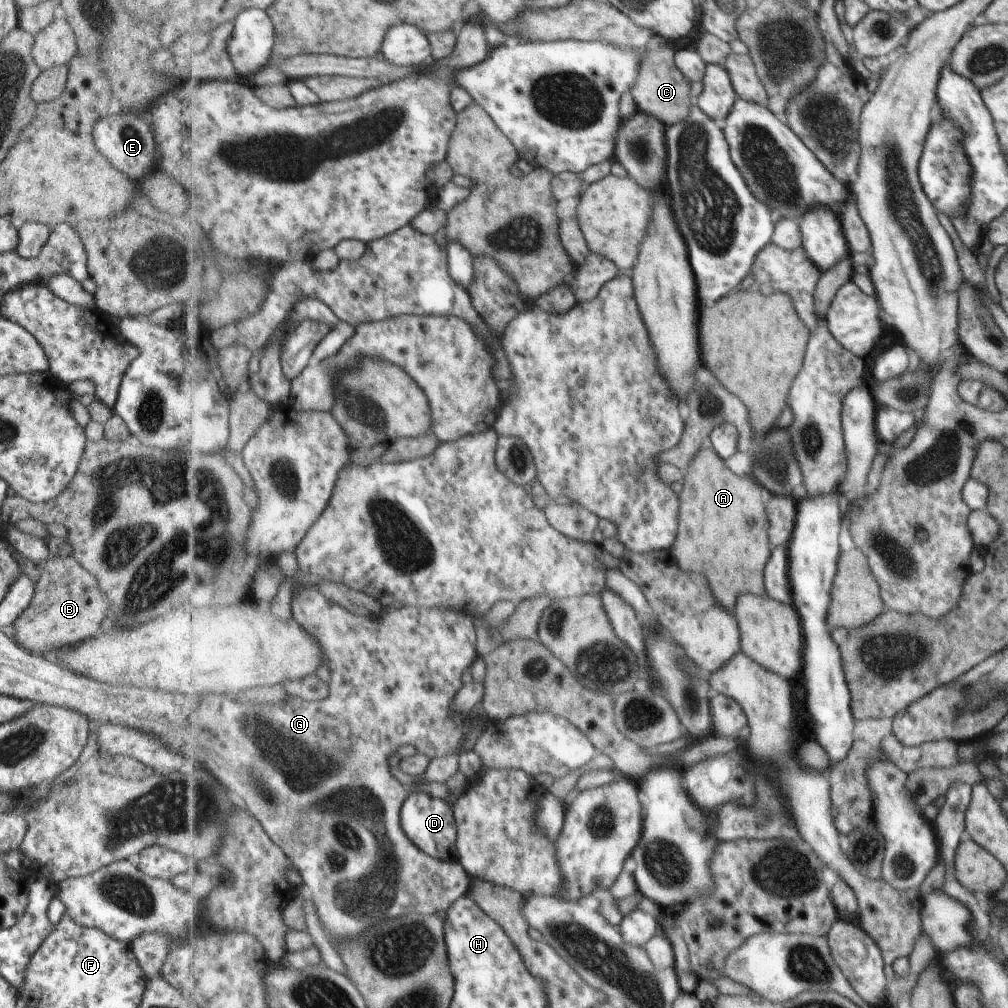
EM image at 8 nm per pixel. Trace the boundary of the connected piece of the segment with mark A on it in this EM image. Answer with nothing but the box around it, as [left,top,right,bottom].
[671,447,772,611]

